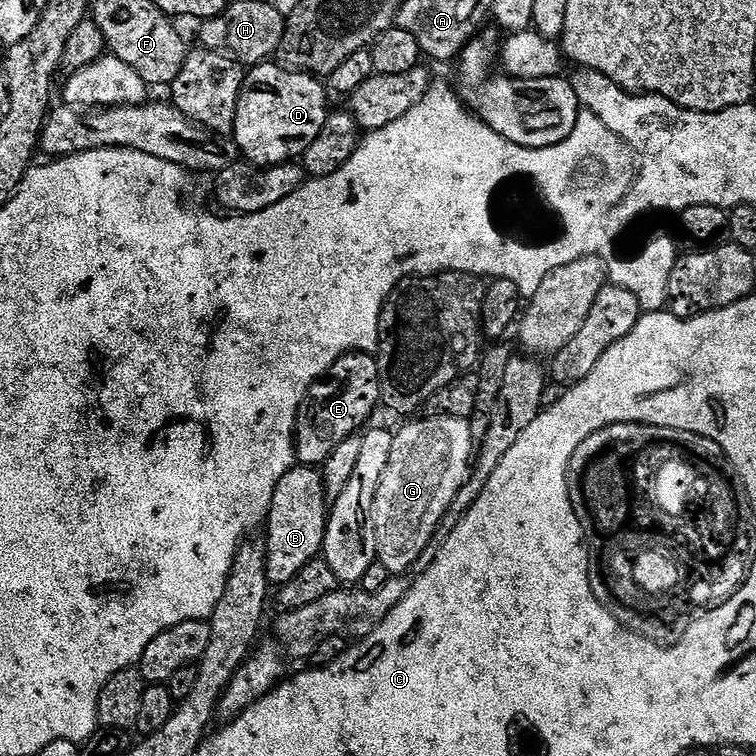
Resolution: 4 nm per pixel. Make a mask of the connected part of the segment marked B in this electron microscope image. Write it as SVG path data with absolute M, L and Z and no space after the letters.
M293 466L277 479L266 521L269 585L291 585L294 574L321 555L330 502L324 493L324 476L316 472L319 471L312 466Z

